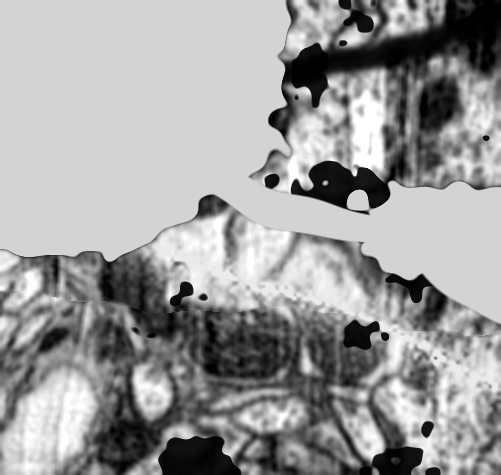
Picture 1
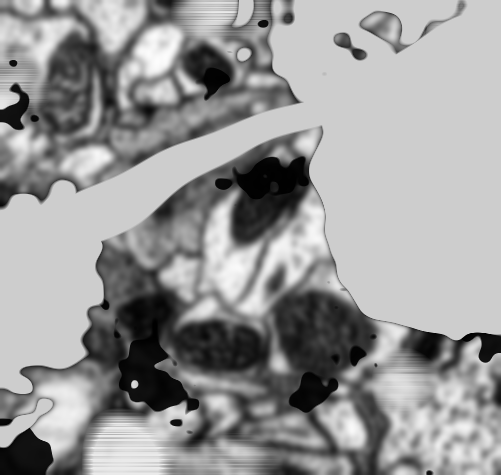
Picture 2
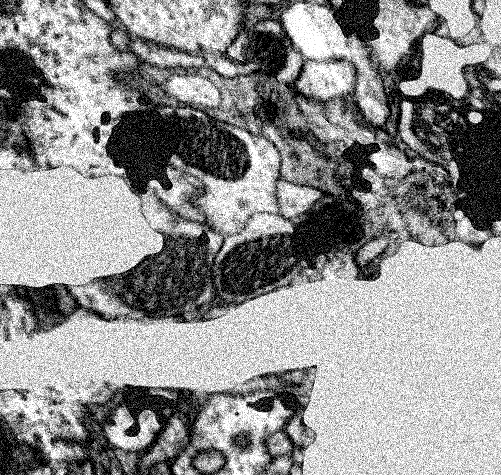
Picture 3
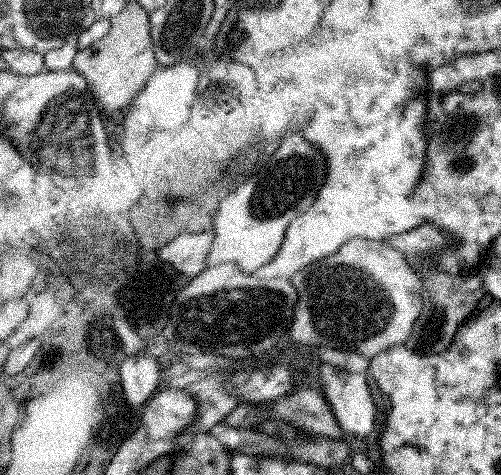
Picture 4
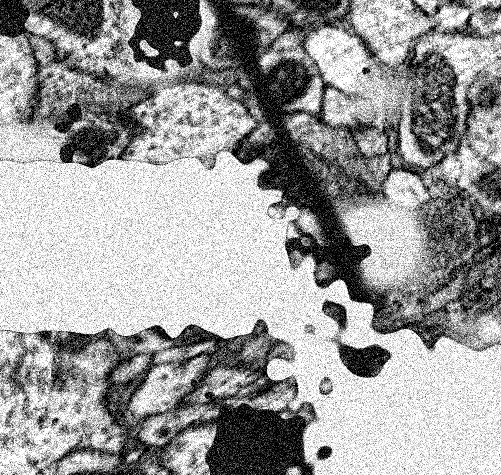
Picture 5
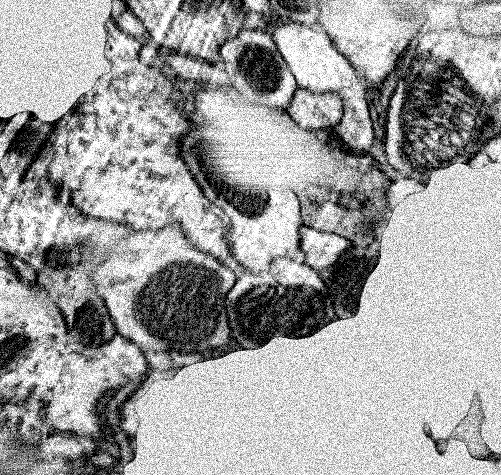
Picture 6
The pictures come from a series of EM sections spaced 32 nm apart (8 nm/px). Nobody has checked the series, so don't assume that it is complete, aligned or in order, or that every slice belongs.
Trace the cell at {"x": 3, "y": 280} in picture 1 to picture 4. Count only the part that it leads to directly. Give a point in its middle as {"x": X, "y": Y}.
{"x": 16, "y": 311}

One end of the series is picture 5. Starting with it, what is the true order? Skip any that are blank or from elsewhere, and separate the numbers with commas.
5, 2, 4, 1, 6, 3

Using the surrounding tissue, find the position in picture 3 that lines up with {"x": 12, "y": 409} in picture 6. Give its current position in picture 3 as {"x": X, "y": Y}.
{"x": 12, "y": 419}

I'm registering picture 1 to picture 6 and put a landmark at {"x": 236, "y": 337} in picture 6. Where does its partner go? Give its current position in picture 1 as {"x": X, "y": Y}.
{"x": 294, "y": 367}

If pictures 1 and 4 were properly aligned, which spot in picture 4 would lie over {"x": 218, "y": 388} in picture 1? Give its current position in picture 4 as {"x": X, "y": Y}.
{"x": 201, "y": 360}

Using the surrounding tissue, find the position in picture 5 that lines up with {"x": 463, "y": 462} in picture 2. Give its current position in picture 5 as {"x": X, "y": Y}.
{"x": 13, "y": 460}

